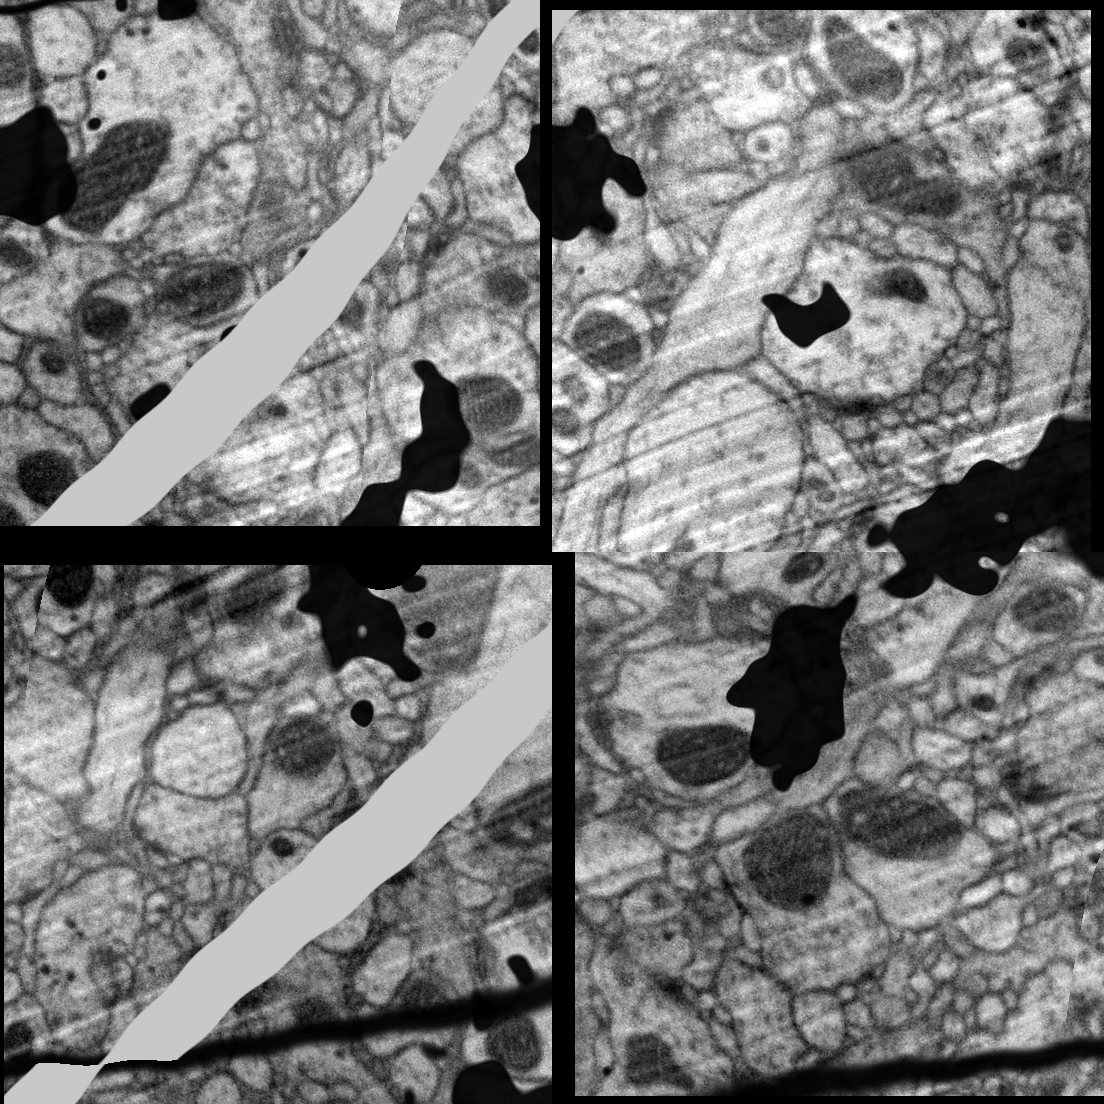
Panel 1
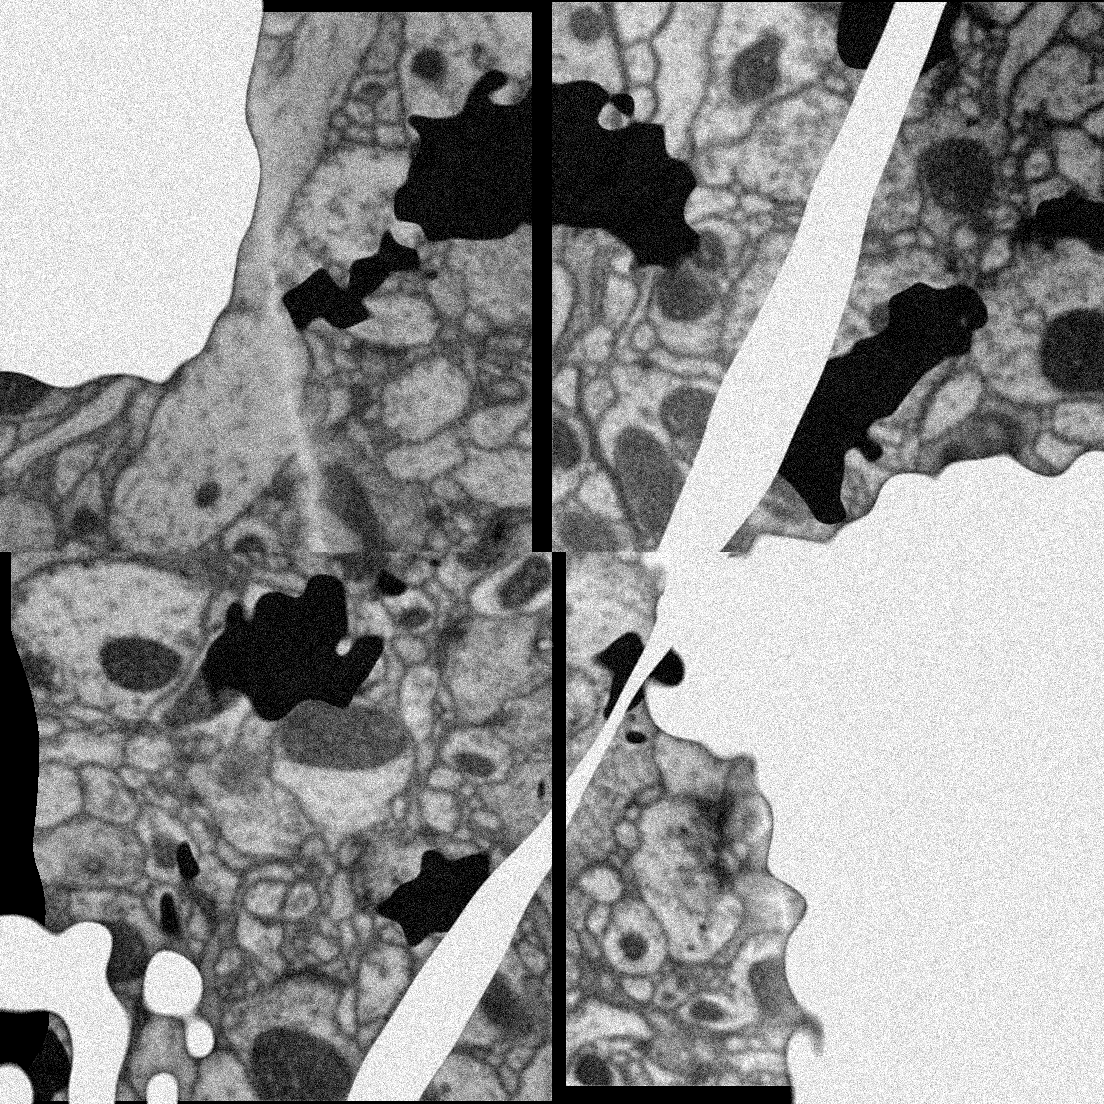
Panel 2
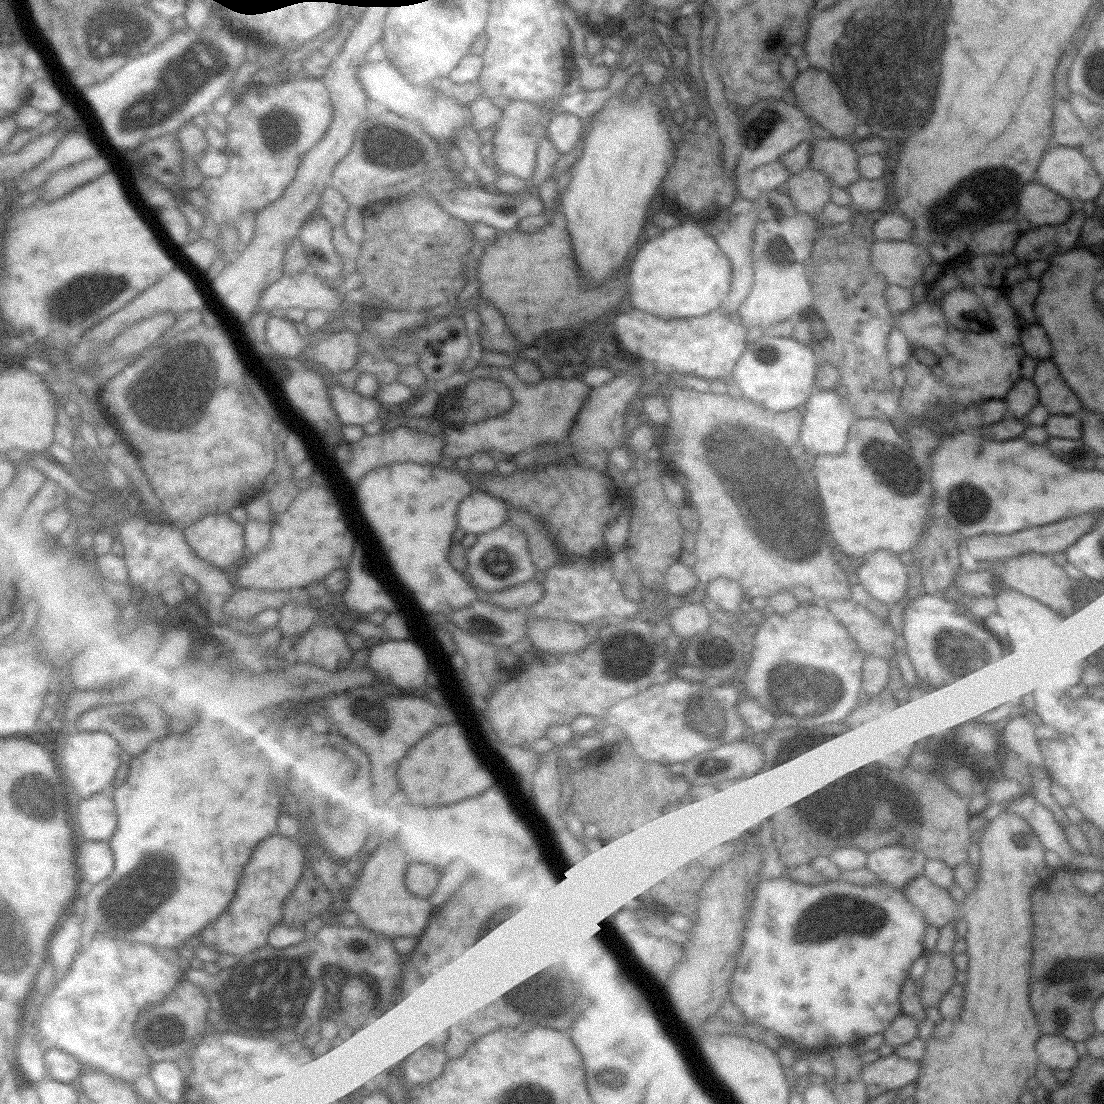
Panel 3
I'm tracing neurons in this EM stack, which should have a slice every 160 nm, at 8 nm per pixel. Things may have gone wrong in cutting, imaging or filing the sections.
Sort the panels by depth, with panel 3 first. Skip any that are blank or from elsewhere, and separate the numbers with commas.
3, 1, 2

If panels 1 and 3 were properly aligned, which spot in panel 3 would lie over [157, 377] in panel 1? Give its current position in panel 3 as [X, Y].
[211, 1083]

